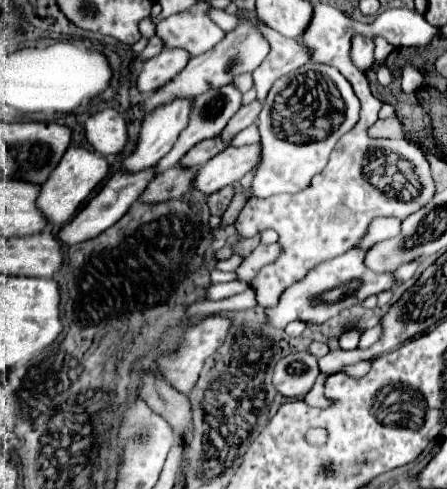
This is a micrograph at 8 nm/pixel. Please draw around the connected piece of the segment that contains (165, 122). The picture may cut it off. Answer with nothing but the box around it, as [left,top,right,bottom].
[123,99,193,171]

